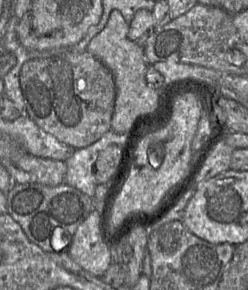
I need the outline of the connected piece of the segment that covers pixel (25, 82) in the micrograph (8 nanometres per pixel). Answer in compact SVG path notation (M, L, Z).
M66 49L57 55L28 60L21 68L19 81L25 105L23 114L61 143L75 149L86 148L111 130L116 98L115 81L110 70L88 51L77 53Z

